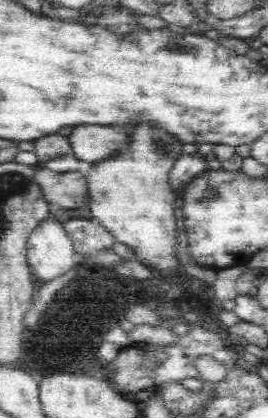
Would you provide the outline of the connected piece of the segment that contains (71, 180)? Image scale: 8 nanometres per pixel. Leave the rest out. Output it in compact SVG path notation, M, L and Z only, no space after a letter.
M47 168L35 171L35 183L47 204L57 204L62 209L81 207L87 201L87 183L80 171L57 172Z

